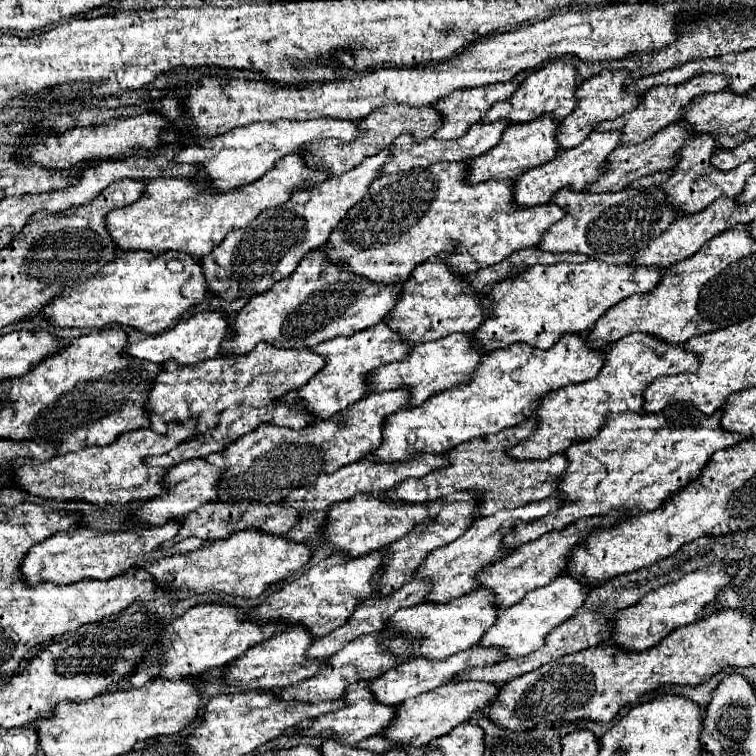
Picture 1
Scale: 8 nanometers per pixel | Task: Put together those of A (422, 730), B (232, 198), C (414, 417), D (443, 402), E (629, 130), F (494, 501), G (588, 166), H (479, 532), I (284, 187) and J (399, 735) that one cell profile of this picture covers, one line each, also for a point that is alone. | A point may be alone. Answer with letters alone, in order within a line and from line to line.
A J
B I
C D
E
F
G
H

